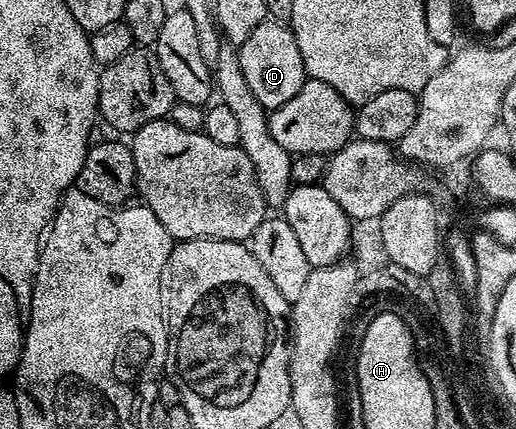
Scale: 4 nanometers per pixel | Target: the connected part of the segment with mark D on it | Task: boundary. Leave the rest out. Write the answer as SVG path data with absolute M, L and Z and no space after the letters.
M268 18L255 26L251 38L239 46L239 66L243 66L243 78L247 78L251 94L259 98L266 110L283 106L283 102L291 102L307 79L303 54L299 54L299 42L295 42L293 29L288 24L279 24Z

